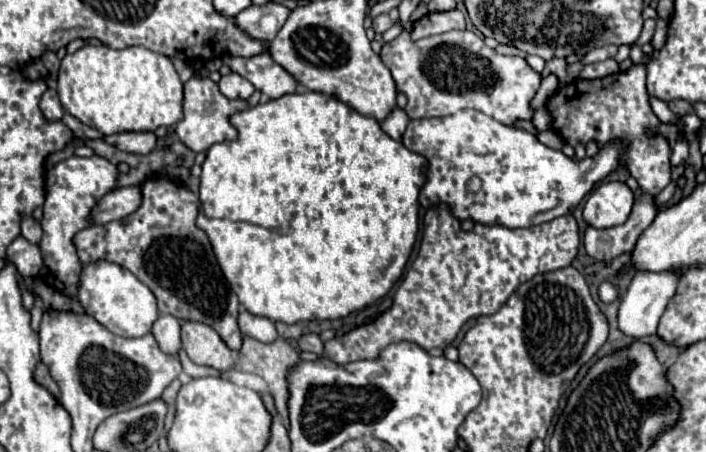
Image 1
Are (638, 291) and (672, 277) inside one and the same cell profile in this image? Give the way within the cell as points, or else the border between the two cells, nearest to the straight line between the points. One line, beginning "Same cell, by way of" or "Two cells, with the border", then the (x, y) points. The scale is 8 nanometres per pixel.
Same cell, by way of (638, 288)

